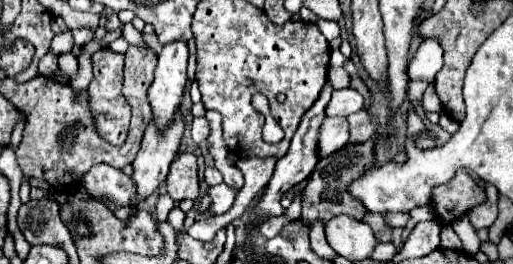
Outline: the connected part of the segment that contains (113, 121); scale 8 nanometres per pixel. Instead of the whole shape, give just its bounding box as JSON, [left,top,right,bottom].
[88,47,130,145]

